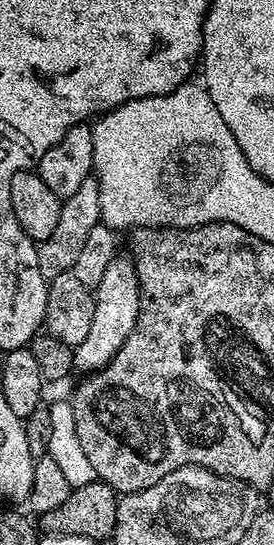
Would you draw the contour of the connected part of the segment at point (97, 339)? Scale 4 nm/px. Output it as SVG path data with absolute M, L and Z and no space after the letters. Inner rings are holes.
M116 254L105 274L102 275L98 288L94 289L95 305L93 306L93 326L89 326L89 334L85 342L74 345L75 368L83 374L98 372L125 346L129 334L133 334L133 326L137 322L141 294L139 279L135 269L135 261L130 255Z

